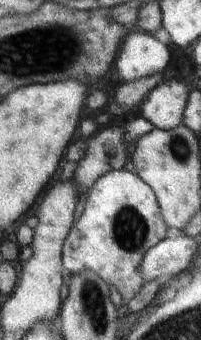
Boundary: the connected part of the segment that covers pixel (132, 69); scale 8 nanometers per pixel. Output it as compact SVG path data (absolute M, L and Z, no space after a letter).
M135 26L128 30L128 34L125 36L123 44L120 46L119 54L116 56L117 61L115 67L121 78L127 83L163 72L165 66L169 64L170 59L171 52L169 52L167 45L159 42L154 34L145 33Z

